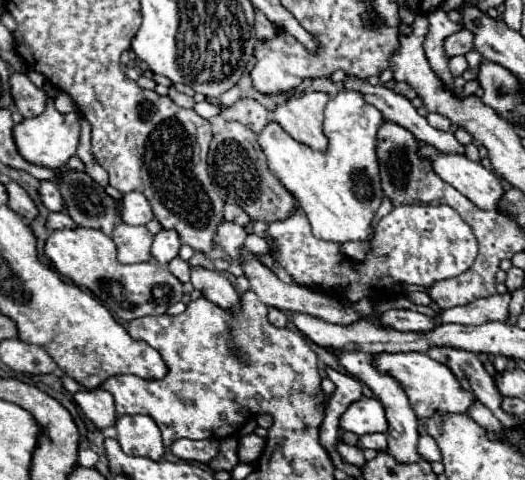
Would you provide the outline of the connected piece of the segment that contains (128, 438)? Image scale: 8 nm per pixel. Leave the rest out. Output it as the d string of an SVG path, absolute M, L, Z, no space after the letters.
M125 415L117 417L115 433L121 449L135 457L149 457L153 461L163 459L165 447L161 431L155 421L145 415Z

